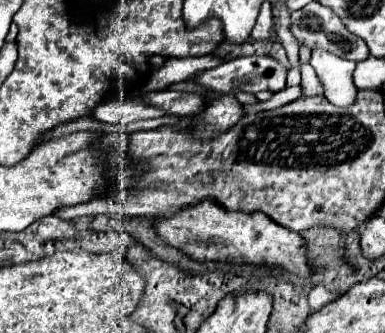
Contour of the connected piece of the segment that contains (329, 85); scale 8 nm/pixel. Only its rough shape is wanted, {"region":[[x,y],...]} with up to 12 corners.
{"region":[[313,50],[311,66],[325,98],[339,108],[355,104],[355,62]]}

